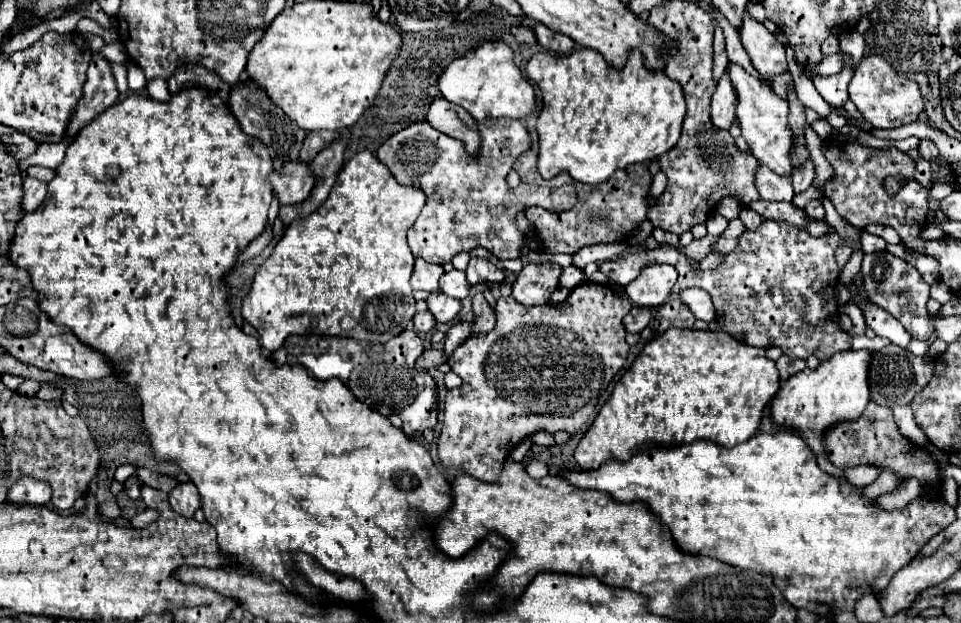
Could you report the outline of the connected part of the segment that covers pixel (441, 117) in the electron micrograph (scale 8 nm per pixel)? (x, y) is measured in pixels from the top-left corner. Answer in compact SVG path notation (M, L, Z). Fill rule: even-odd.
M436 97L430 103L430 109L426 113L426 121L438 129L440 133L454 137L464 143L466 151L470 155L476 155L476 147L480 143L480 135L476 129L476 121L470 113L466 113L462 107L448 103L442 97Z

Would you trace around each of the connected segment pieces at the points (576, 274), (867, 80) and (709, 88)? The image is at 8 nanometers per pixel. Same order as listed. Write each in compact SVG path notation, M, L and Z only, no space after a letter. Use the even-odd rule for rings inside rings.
M568 265L568 267L562 269L560 285L568 287L568 289L574 289L574 285L578 285L582 279L584 279L584 271L580 271L580 269L574 267L574 265Z
M868 55L856 67L854 77L848 85L850 101L858 107L862 117L872 123L876 129L896 129L908 123L918 121L920 113L924 111L924 99L916 81L898 75L882 57Z
M664 1L652 9L650 23L654 23L654 27L664 35L670 35L670 39L678 39L678 51L666 61L664 73L682 85L688 111L678 143L658 157L660 169L668 175L668 187L660 195L658 203L648 211L648 219L654 227L682 235L696 223L706 223L708 215L714 213L714 207L724 195L738 197L744 207L750 199L758 199L754 187L758 161L752 155L738 151L728 131L718 131L710 123L710 99L716 87L712 79L712 17L688 1Z

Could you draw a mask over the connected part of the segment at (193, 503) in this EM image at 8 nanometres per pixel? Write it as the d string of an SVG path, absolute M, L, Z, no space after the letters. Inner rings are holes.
M192 483L176 485L168 493L168 501L170 501L172 509L182 517L192 517L194 511L200 507L200 495Z

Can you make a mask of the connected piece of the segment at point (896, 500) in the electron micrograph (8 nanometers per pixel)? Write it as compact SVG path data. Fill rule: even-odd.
M906 479L892 493L882 493L878 497L878 507L884 511L904 509L910 501L918 499L920 495L922 495L922 485L918 485L918 479Z

